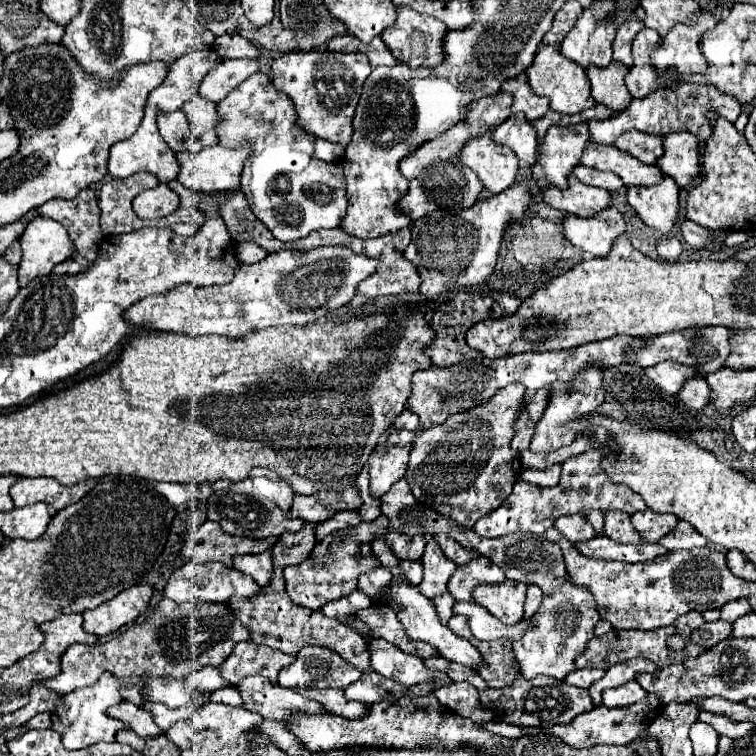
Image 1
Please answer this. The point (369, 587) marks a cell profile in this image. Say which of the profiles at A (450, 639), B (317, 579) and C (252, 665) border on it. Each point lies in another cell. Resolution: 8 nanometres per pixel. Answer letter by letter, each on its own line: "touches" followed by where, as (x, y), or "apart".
A: touches (389, 570)
B: touches (364, 573)
C: apart

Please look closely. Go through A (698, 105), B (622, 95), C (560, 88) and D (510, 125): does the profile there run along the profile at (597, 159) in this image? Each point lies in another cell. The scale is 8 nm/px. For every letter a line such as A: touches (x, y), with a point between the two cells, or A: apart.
A: touches (600, 144)
B: apart
C: apart
D: apart

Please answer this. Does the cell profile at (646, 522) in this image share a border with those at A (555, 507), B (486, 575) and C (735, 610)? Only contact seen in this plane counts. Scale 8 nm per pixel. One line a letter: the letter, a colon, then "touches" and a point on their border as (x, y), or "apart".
A: touches (639, 511)
B: apart
C: apart

